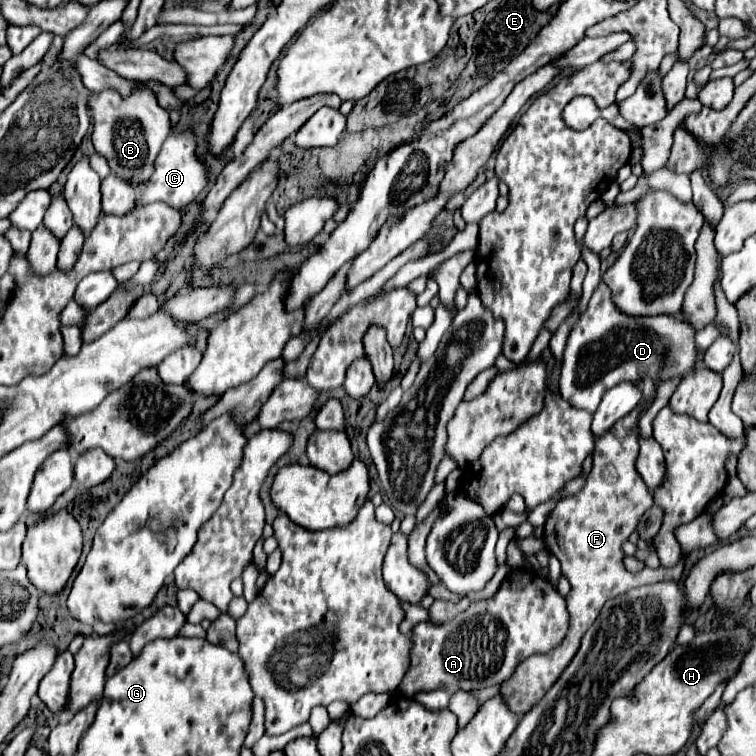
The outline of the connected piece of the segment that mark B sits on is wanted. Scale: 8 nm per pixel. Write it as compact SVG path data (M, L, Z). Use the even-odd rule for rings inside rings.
M138 83L130 95L120 95L116 89L104 89L88 95L88 111L92 115L92 141L94 149L104 155L110 163L110 169L118 177L126 177L134 187L146 177L150 177L152 163L170 135L170 117L168 111L158 105L156 93L144 83Z

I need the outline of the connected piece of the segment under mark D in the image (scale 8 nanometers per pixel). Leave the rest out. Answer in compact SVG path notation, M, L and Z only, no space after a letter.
M604 283L598 285L594 291L586 313L580 317L580 321L572 327L568 335L568 343L564 349L564 361L562 361L562 373L560 373L560 395L564 401L578 409L586 409L594 413L608 389L622 381L642 381L642 377L648 373L652 379L658 377L658 369L664 371L662 381L684 375L692 371L696 363L696 343L690 341L690 329L682 325L682 321L676 321L670 315L658 315L658 317L626 317L618 309L614 309L614 303L610 299L610 289L606 289Z

